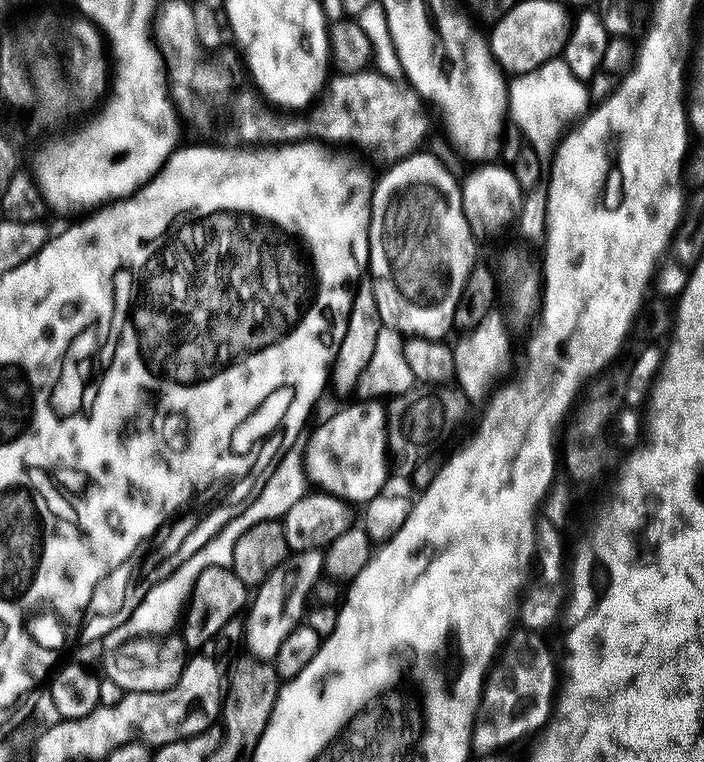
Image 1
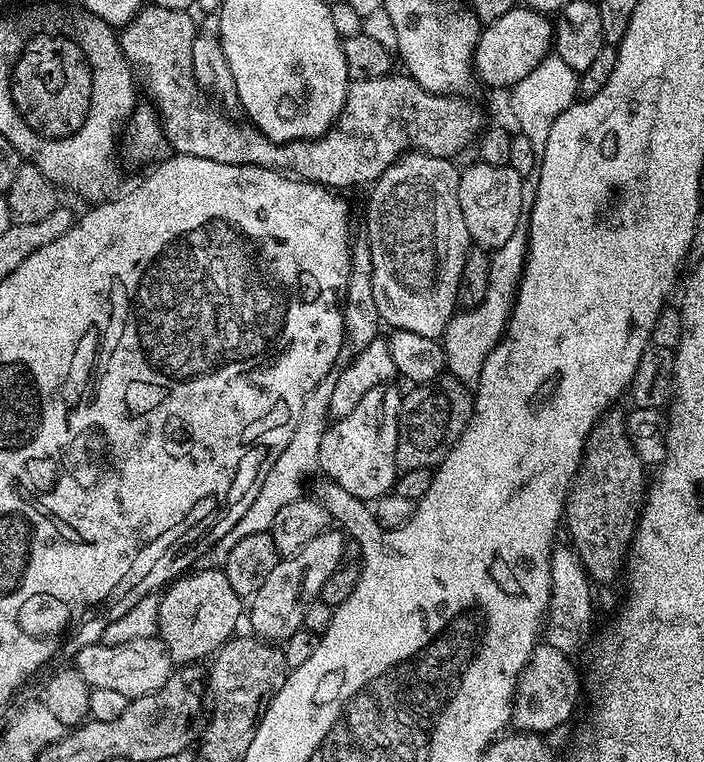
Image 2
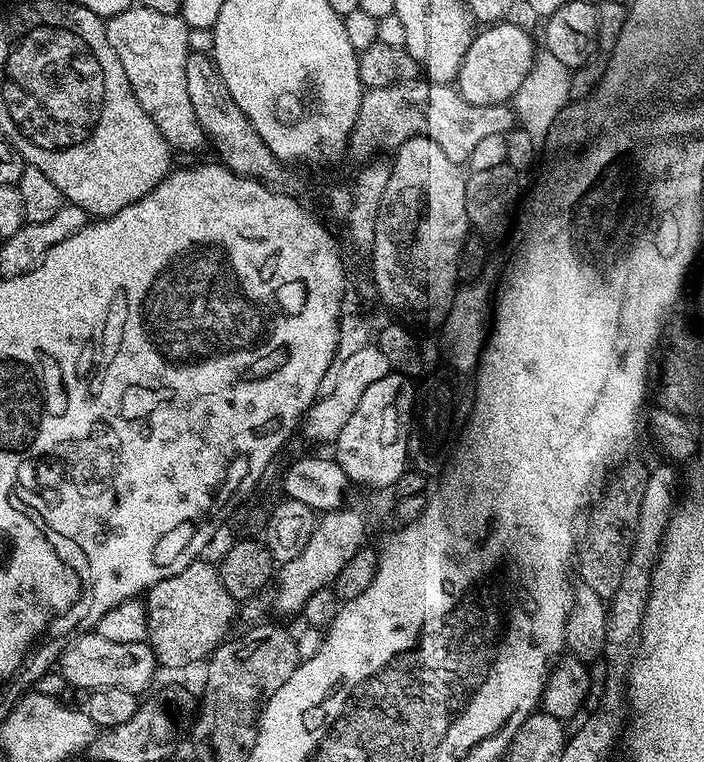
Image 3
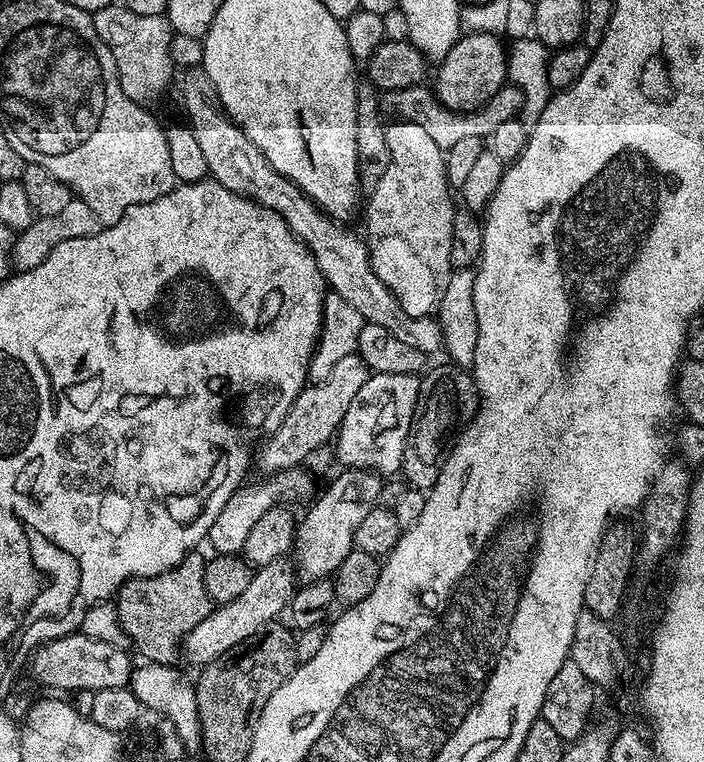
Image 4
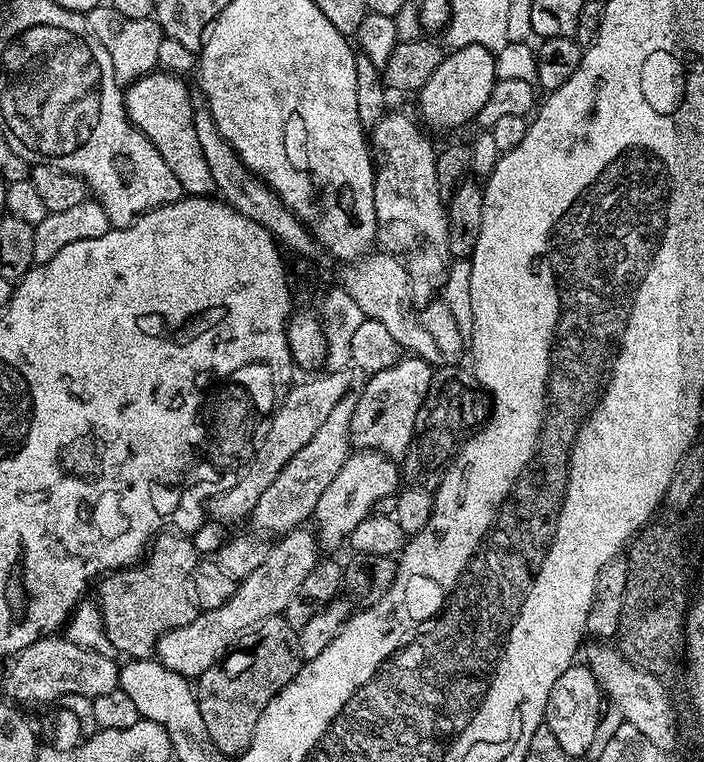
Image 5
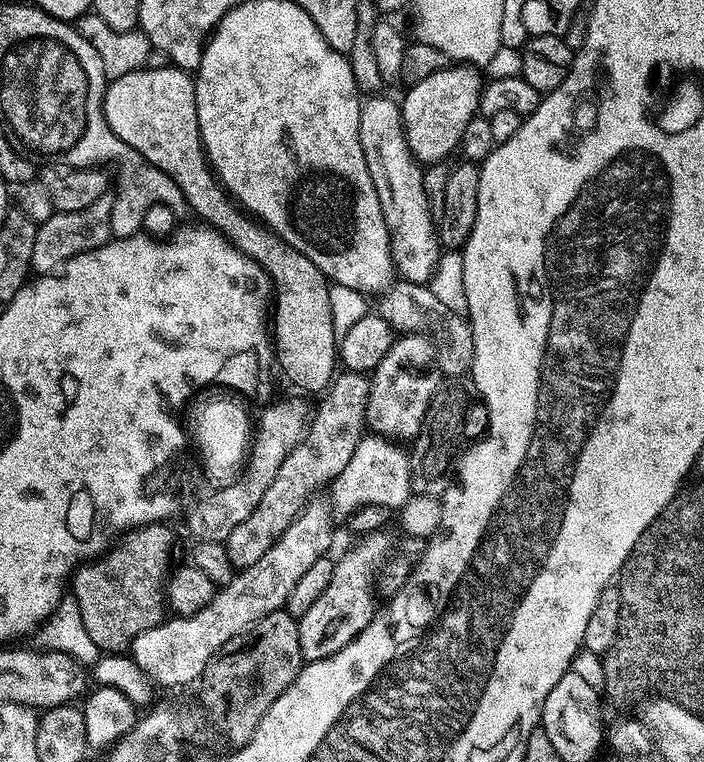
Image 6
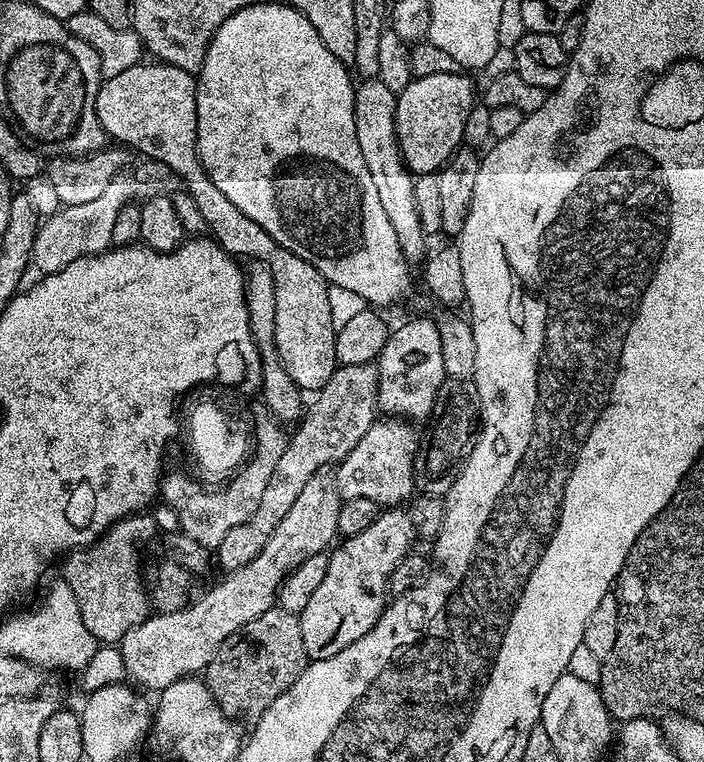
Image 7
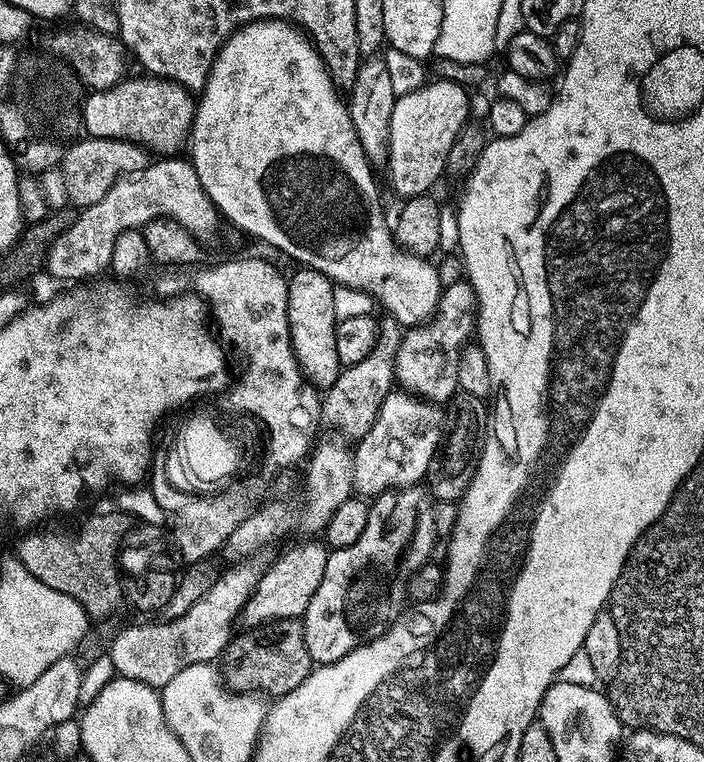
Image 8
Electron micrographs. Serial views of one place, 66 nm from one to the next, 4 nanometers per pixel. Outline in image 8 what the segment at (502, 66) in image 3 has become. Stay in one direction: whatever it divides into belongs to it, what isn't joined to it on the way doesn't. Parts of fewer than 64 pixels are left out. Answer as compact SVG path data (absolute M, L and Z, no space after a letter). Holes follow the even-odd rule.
M433 79L425 82L418 90L414 90L405 96L396 98L394 114L390 114L390 142L388 143L387 167L392 174L392 188L401 198L431 193L440 176L445 175L446 154L450 154L450 146L458 138L464 125L469 123L468 97L469 89L462 84L455 84L449 80Z

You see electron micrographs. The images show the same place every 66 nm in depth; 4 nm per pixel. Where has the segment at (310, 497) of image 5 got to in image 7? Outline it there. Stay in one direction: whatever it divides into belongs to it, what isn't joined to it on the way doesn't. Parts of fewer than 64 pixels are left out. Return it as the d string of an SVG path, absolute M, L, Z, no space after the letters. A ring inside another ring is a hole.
M373 364L337 367L327 384L317 393L312 410L305 411L300 428L291 433L287 448L262 492L258 509L246 523L231 529L216 549L216 562L224 568L223 571L236 571L253 561L266 546L274 528L294 506L295 499L302 494L310 478L327 469L324 468L326 466L339 465L362 440L362 435L372 428L376 422L378 380L379 369Z

